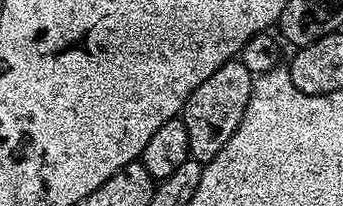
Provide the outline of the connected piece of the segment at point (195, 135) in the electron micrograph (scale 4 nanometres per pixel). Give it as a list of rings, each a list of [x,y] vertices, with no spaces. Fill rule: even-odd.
[[[240,59],[223,63],[211,79],[203,79],[195,91],[187,99],[184,109],[179,116],[187,127],[187,143],[189,155],[194,161],[202,163],[215,159],[219,151],[223,151],[223,143],[235,135],[235,127],[243,119],[243,111],[247,111],[247,103],[253,100],[254,74],[244,66]]]

